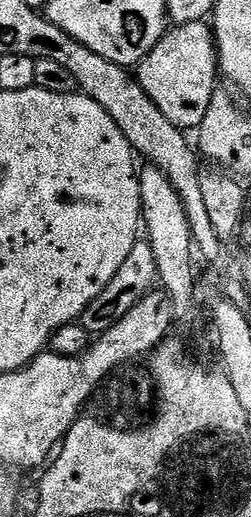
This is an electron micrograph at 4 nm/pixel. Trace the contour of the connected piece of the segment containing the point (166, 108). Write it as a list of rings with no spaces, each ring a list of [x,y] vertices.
[[[205,22],[179,24],[170,27],[164,38],[153,47],[151,54],[147,54],[147,58],[136,65],[135,80],[146,92],[147,98],[167,118],[167,122],[182,130],[195,130],[199,122],[203,122],[207,106],[211,106],[211,98],[218,87],[218,70],[210,25]]]

